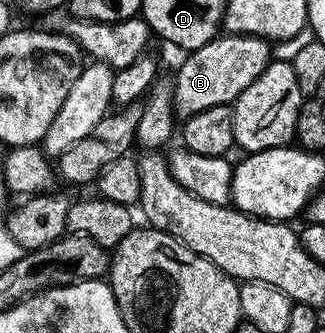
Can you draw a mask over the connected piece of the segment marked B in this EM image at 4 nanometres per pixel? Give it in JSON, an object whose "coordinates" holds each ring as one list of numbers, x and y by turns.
{"coordinates":[[229,34,217,36,210,44,191,51,188,58,174,73,174,107,181,119,194,116,206,108,227,106,236,101,238,95,262,74,273,61,269,39,255,38,249,34]]}

